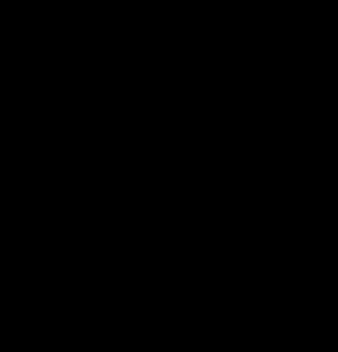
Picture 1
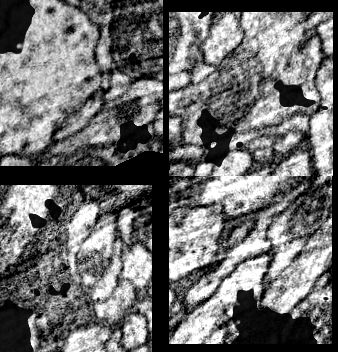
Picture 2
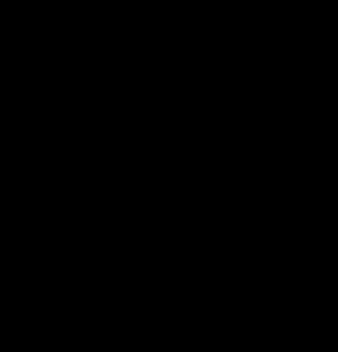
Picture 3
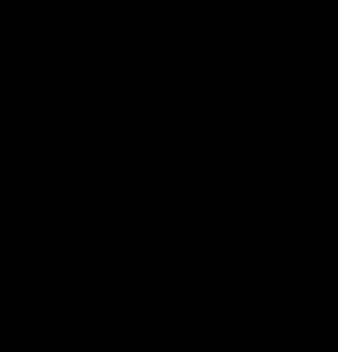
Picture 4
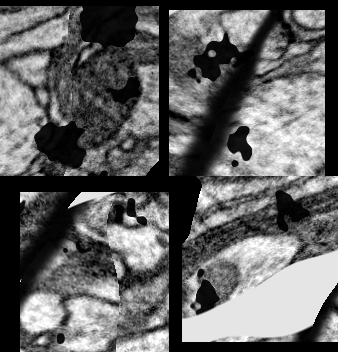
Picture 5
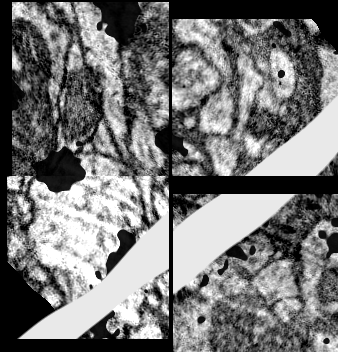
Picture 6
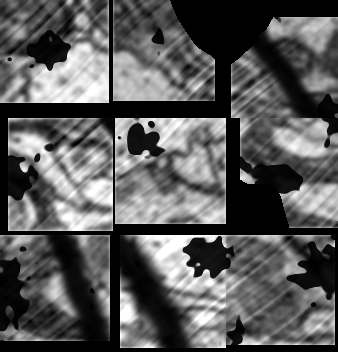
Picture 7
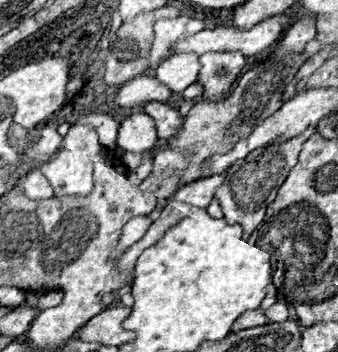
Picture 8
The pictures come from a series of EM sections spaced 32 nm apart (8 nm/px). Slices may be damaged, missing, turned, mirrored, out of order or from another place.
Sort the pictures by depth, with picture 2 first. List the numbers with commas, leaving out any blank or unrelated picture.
2, 5, 6, 7, 8

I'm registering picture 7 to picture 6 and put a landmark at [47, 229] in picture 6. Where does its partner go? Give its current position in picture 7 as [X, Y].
[127, 68]

